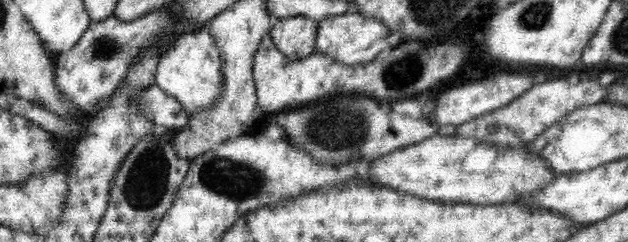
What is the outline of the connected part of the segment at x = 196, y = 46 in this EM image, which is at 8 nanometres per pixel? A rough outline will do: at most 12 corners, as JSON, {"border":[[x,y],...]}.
{"border":[[207,27],[160,56],[154,84],[189,120],[222,100],[220,51]]}

